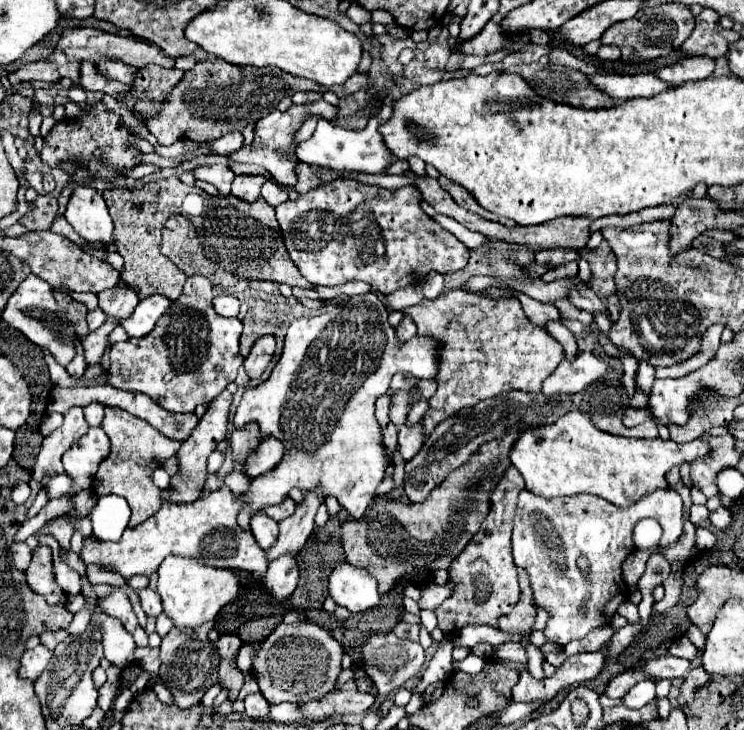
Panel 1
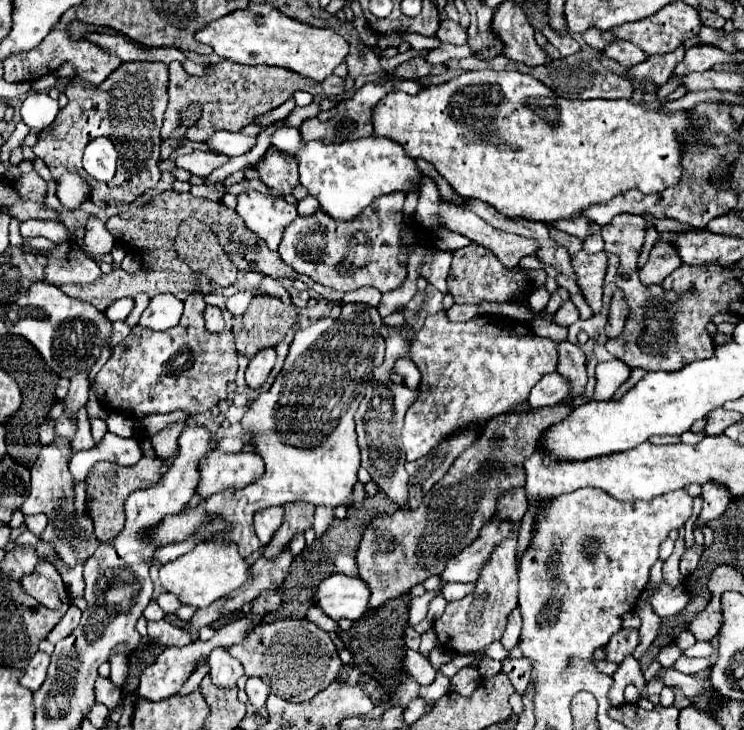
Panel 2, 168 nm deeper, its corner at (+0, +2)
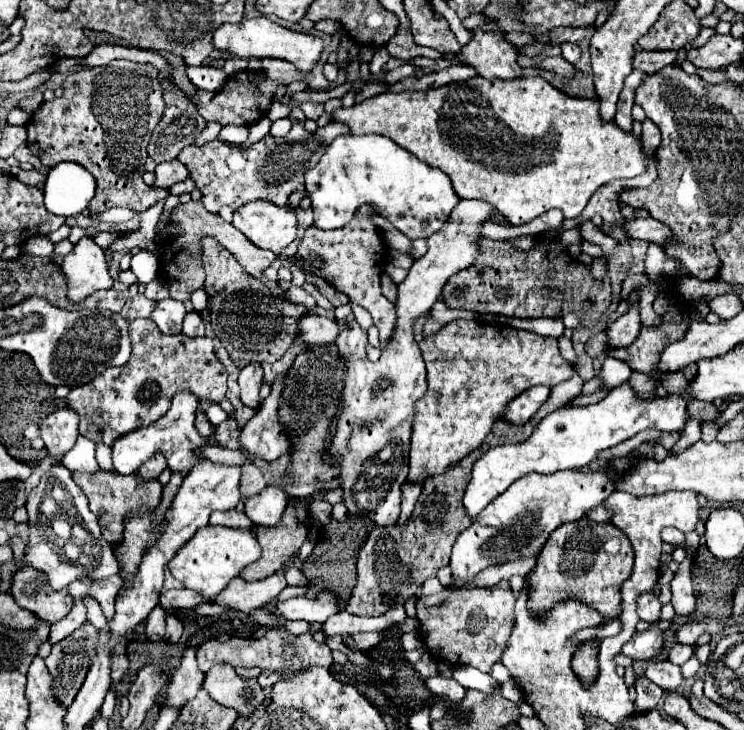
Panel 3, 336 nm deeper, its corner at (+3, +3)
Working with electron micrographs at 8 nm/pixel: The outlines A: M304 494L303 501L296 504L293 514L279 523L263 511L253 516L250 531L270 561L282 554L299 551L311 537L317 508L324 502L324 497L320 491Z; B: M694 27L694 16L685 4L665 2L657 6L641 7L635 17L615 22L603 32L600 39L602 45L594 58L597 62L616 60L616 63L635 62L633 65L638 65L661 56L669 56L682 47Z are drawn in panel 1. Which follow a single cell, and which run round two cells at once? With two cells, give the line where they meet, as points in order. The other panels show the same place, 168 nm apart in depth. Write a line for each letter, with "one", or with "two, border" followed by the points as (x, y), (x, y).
A: two, border (278, 523), (275, 543), (265, 550)
B: two, border (602, 45), (616, 45), (619, 50), (619, 61)

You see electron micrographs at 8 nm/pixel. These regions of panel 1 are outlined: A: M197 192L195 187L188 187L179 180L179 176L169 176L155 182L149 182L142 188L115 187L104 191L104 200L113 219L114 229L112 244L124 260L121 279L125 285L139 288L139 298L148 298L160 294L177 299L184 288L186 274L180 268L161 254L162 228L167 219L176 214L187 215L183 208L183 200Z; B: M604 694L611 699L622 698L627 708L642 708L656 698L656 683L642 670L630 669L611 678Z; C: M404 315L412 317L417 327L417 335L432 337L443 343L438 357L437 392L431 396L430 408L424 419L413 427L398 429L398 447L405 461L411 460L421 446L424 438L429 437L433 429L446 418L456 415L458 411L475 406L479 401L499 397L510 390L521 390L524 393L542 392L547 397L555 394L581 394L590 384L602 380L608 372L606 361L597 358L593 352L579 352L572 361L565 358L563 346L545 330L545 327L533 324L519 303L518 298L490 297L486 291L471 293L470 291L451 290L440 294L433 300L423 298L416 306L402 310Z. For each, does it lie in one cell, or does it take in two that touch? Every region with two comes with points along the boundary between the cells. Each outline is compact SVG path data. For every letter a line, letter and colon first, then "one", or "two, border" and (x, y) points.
A: one
B: two, border (649, 679), (635, 683), (622, 699)
C: two, border (565, 359), (542, 382), (541, 391)

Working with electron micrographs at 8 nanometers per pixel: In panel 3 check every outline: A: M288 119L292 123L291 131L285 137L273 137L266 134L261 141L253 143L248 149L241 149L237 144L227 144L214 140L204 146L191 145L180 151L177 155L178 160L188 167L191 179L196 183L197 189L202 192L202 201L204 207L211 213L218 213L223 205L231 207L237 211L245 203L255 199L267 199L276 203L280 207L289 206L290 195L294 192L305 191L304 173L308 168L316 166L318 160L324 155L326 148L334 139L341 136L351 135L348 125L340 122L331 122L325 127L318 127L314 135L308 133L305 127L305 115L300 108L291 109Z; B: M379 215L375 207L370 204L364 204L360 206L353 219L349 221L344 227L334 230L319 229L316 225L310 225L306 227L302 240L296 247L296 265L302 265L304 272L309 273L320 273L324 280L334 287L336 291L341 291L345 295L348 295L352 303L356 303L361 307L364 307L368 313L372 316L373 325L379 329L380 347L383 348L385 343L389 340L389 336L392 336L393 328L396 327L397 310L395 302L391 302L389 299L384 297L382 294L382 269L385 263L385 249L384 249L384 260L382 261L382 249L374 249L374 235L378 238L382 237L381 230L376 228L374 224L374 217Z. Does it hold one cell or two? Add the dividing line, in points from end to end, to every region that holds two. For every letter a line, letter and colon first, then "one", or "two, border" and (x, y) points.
A: one
B: one

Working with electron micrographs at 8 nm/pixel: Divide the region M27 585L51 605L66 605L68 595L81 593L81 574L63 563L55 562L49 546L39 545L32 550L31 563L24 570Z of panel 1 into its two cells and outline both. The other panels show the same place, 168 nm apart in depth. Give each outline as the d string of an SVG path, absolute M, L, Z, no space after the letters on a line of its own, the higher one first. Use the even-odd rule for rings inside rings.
M39 545L32 550L31 563L24 570L27 585L51 605L66 605L66 593L56 582L53 565L55 559L49 546Z
M62 561L55 562L53 565L53 573L56 582L59 583L61 589L66 595L76 595L81 593L81 574L77 570L63 563Z

